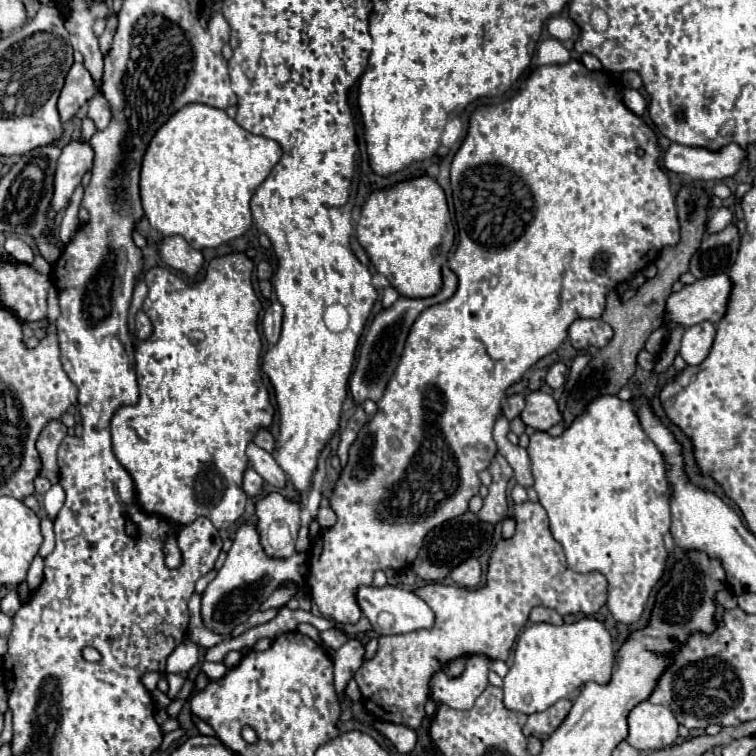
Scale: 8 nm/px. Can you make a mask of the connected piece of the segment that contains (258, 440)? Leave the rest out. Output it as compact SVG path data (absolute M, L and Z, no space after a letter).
M259 428L257 434L255 434L255 438L253 438L253 442L255 442L259 448L267 450L267 452L273 452L273 448L275 448L275 440L273 440L269 428Z

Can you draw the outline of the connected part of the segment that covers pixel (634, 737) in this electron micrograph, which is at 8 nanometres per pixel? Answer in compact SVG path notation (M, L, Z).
M645 700L629 712L627 742L637 750L661 750L677 740L677 730L679 722L669 708Z

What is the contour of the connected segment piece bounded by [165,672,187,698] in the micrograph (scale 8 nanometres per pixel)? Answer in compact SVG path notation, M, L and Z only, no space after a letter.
M165 672L165 678L167 678L169 686L171 686L167 694L171 694L171 698L175 698L175 694L179 692L179 688L183 686L183 682L185 682L187 674L167 674L167 672Z

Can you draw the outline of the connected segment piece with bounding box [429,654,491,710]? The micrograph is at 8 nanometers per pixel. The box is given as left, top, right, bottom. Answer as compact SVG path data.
M473 654L467 658L463 674L451 678L443 670L435 672L431 678L430 689L434 701L445 704L455 710L469 710L475 698L487 688L489 658Z

